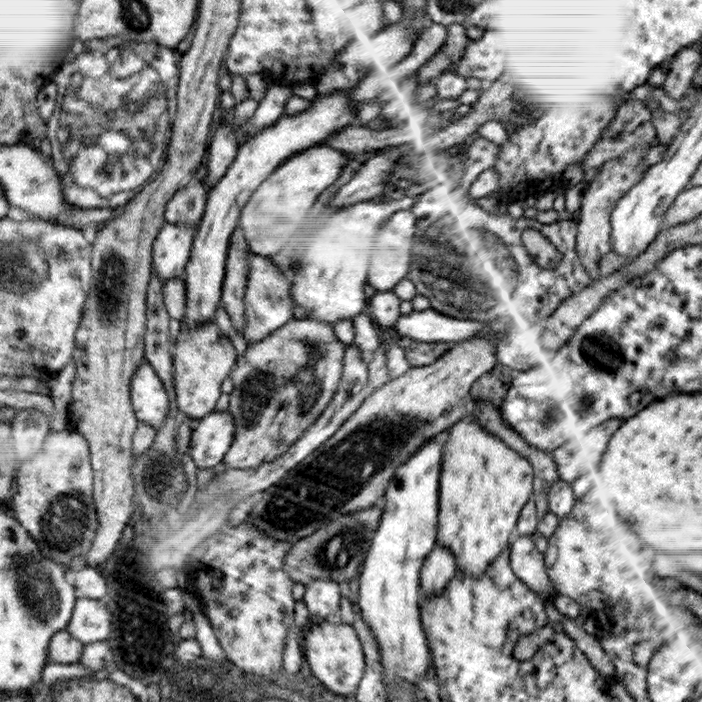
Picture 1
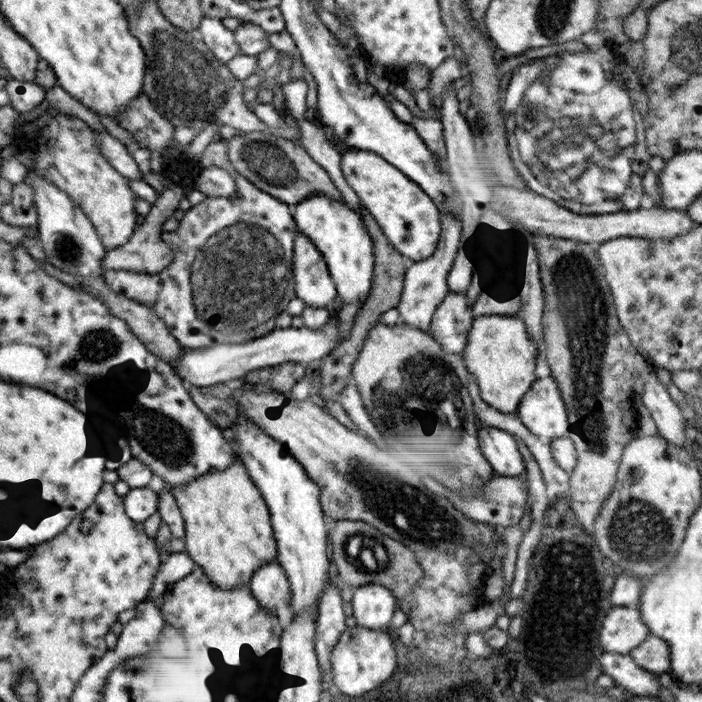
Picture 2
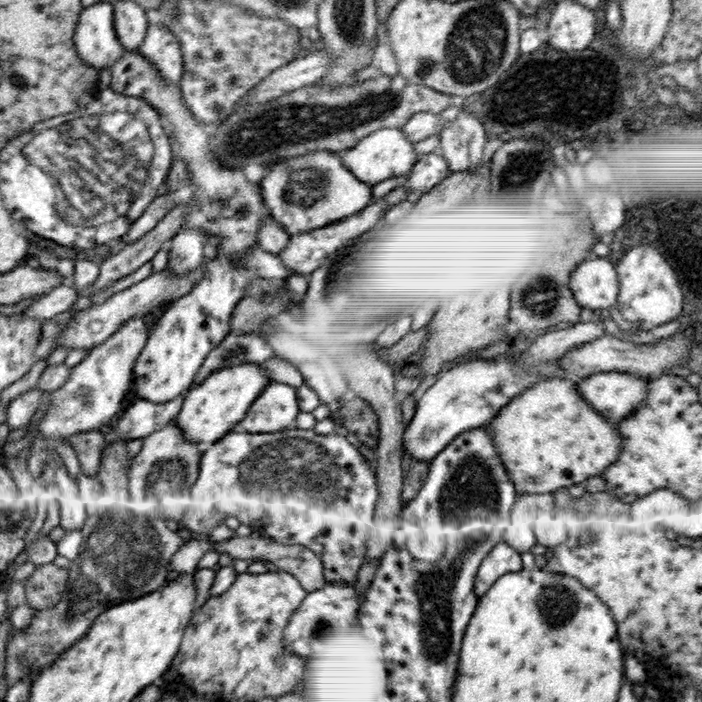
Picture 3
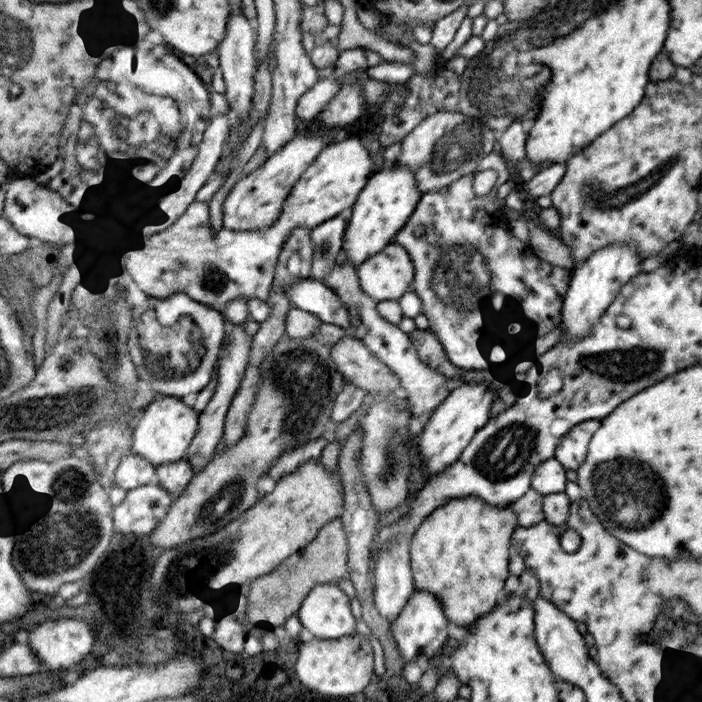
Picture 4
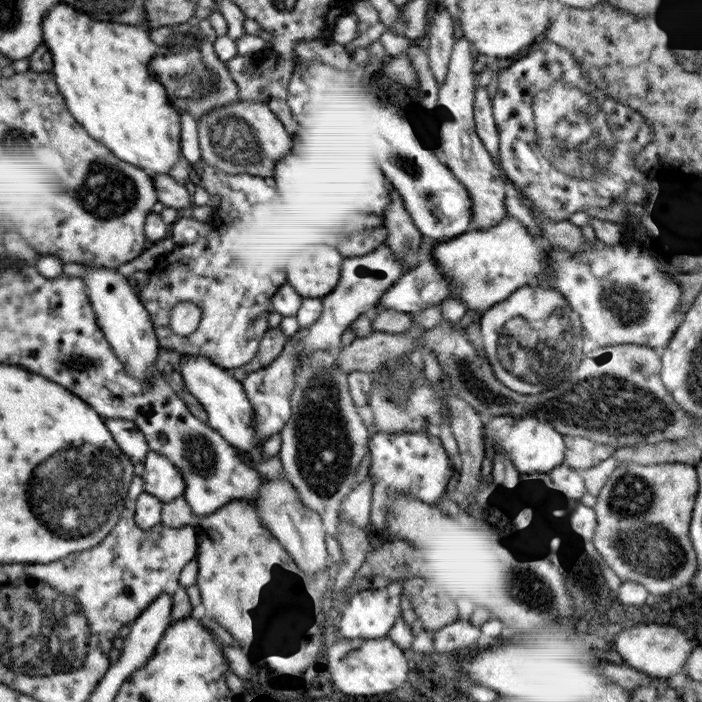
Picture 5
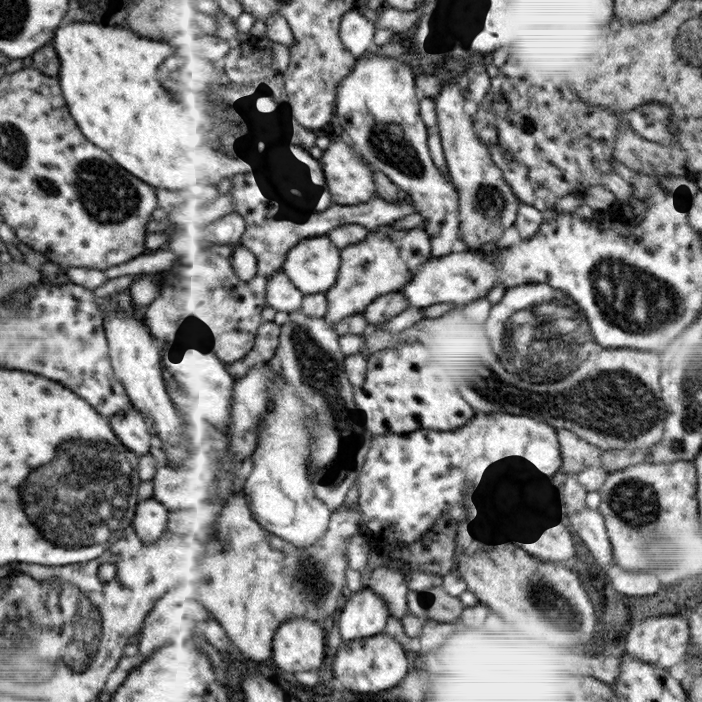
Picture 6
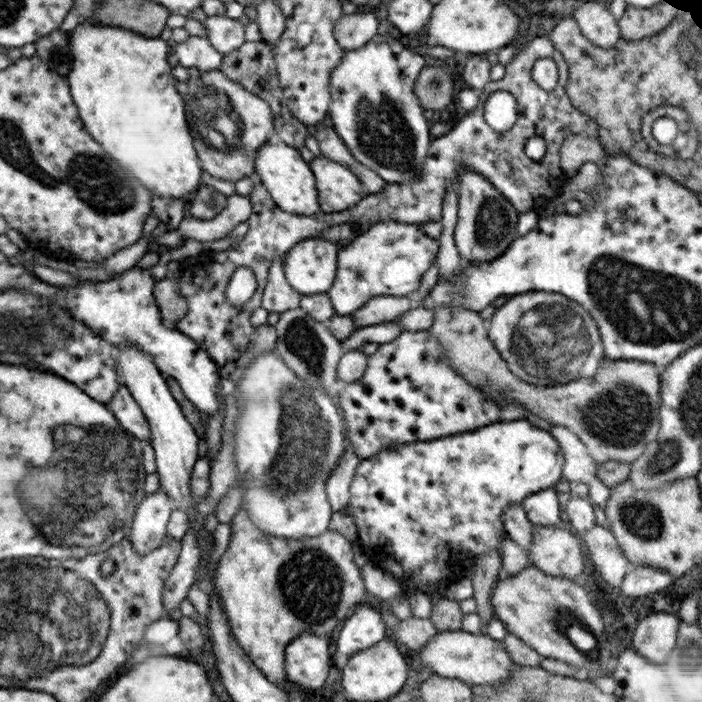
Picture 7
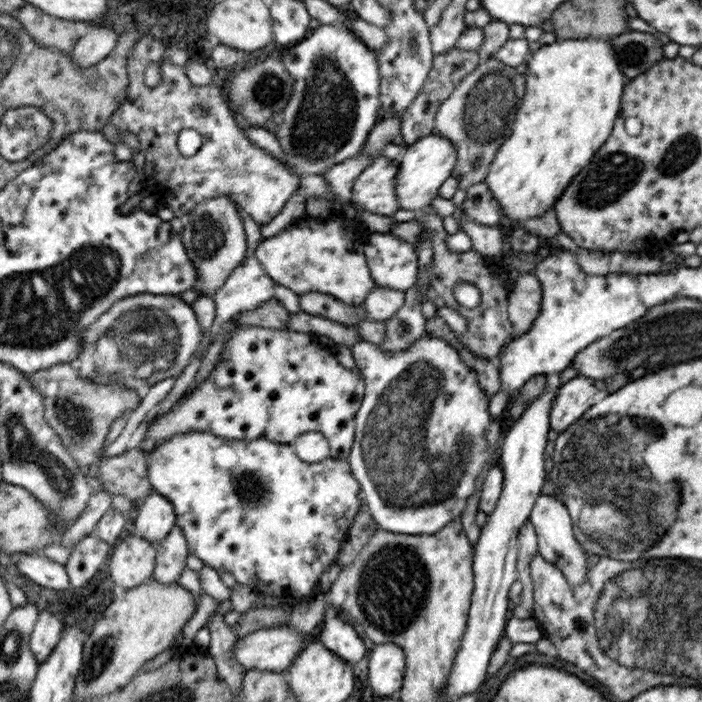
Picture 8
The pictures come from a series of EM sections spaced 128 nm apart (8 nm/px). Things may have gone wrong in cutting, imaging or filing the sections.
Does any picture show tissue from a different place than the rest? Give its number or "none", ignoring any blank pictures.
none

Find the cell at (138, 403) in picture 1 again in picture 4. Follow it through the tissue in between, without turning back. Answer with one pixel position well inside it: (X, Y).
(164, 430)

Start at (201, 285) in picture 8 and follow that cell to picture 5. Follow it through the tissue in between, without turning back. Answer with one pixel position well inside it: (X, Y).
(464, 152)

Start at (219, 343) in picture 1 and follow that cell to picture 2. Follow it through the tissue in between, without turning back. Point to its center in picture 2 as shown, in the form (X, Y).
(499, 354)

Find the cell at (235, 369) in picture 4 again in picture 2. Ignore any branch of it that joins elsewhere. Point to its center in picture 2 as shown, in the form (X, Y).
(452, 322)

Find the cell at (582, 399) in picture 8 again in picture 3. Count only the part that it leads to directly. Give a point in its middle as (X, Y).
(504, 558)

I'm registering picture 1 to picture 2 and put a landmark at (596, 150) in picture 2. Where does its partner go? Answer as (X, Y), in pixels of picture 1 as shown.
(95, 141)

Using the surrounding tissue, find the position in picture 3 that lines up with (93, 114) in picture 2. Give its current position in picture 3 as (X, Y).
(176, 636)

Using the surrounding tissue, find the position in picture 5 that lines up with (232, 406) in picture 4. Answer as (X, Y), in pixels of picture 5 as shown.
(469, 406)

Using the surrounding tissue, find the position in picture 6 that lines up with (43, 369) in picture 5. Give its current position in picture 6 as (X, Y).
(43, 374)

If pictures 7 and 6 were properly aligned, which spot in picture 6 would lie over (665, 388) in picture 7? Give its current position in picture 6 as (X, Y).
(665, 383)

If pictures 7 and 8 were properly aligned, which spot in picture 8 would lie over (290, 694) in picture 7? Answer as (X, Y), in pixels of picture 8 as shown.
(411, 694)

